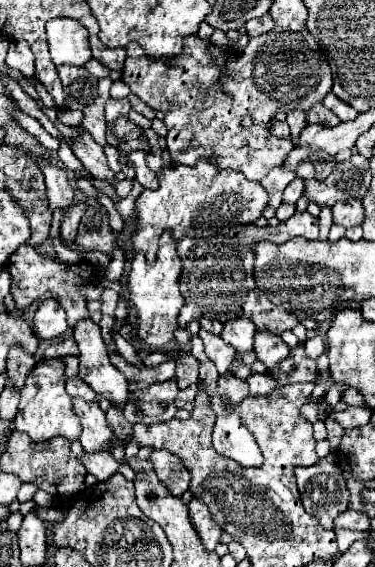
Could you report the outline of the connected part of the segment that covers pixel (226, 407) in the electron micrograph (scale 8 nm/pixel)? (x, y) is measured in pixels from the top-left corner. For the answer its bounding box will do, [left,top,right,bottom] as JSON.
[211,372,263,466]

